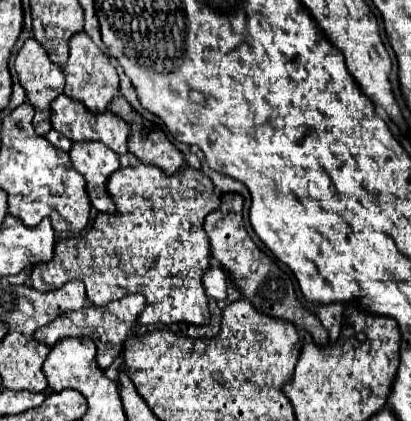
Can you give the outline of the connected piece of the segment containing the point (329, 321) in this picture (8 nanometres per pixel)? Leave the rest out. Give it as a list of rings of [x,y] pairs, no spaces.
[[[333,302],[333,304],[325,304],[319,308],[319,320],[321,324],[329,330],[329,338],[337,340],[339,332],[341,332],[341,320],[343,320],[343,304],[341,302]]]

